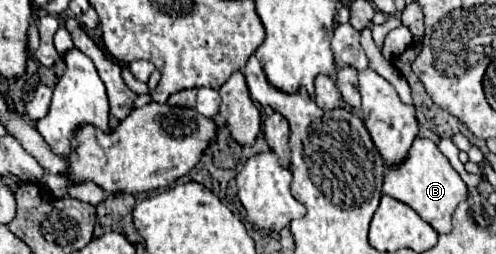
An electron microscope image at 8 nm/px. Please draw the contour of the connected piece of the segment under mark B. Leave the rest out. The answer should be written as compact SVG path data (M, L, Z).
M415 139L407 157L397 163L389 165L385 169L385 183L383 183L383 195L389 195L411 209L415 209L421 219L425 219L437 233L449 233L451 231L451 215L455 207L467 199L467 185L459 177L459 173L451 167L447 157L437 149L437 145L431 139Z

